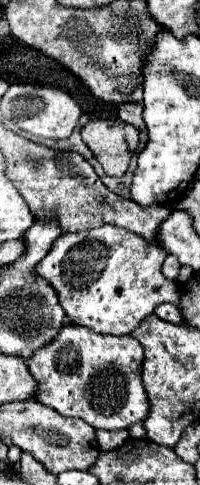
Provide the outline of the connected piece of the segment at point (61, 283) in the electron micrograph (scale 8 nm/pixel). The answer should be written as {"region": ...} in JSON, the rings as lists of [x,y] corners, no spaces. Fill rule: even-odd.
{"region":[[[100,226],[94,230],[82,230],[74,234],[62,234],[44,256],[40,264],[36,264],[34,272],[48,280],[54,290],[58,292],[60,304],[68,318],[78,324],[86,326],[98,334],[130,334],[138,328],[140,320],[150,316],[154,308],[162,302],[178,304],[178,290],[176,282],[164,278],[162,262],[166,258],[166,250],[158,244],[148,244],[144,238],[116,226]]]}

